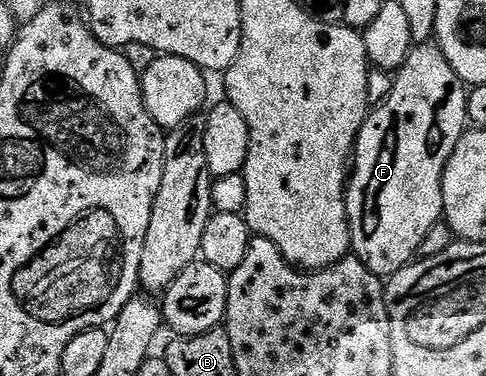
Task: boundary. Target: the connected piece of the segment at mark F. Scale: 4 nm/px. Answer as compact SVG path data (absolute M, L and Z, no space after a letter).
M436 41L418 42L414 45L409 58L401 65L401 69L396 71L393 87L389 90L389 95L385 98L385 103L381 107L374 109L369 117L365 119L363 128L357 137L355 147L355 161L351 166L351 177L347 182L345 191L345 211L349 217L349 241L352 253L371 272L375 272L383 280L392 278L395 272L399 272L410 262L418 257L423 236L435 228L435 224L442 221L445 209L443 208L443 172L450 156L455 152L455 144L465 135L467 123L469 122L469 94L467 87L462 82L461 77L451 68L447 56L443 56L440 46Z

